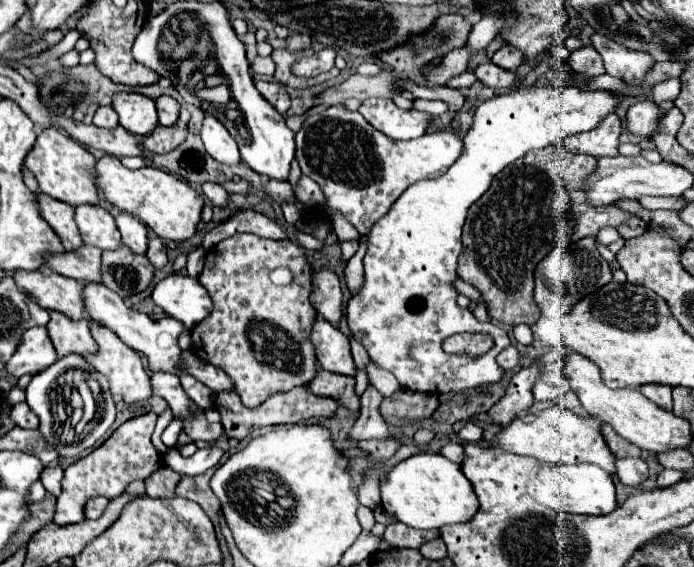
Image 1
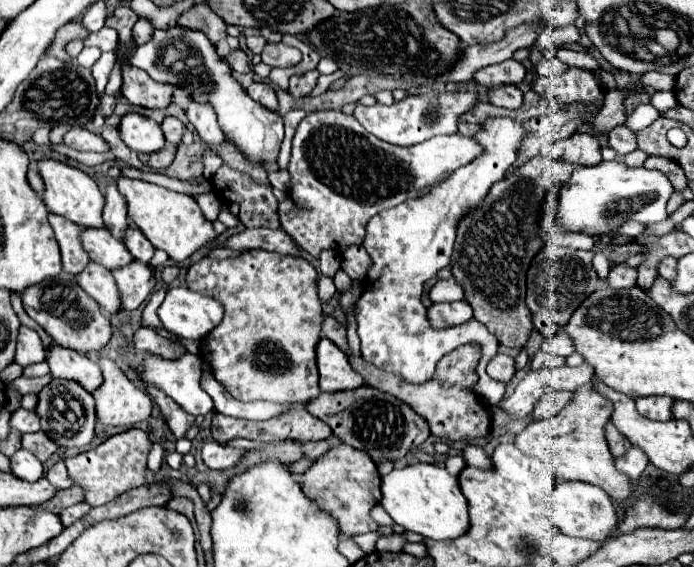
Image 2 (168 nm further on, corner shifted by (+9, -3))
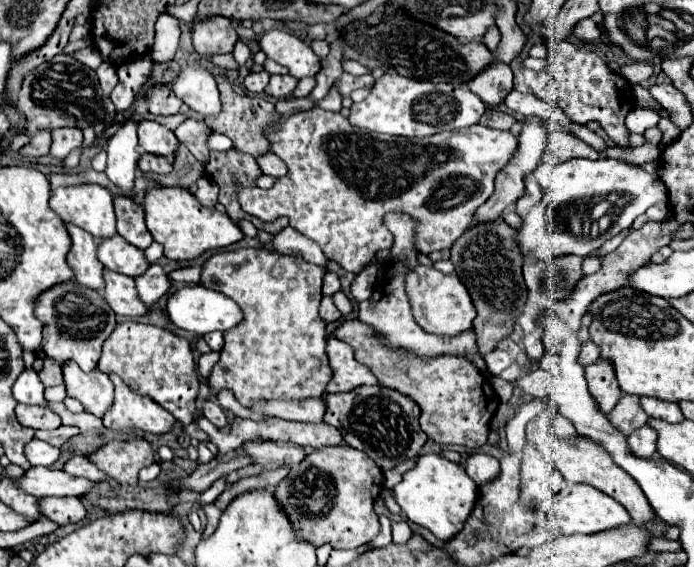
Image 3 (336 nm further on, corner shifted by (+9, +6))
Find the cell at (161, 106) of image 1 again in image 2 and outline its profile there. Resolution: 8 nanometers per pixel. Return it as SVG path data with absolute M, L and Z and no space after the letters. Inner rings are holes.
M167 117L167 119L163 121L161 129L163 129L165 139L167 139L169 143L175 143L175 145L179 145L179 143L181 143L181 137L183 137L185 125L183 125L177 117Z

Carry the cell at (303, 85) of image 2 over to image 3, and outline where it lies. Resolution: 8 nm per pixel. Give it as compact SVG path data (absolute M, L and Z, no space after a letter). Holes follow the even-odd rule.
M275 74L275 76L271 76L271 82L265 88L265 94L275 96L275 98L285 98L297 88L297 84L299 84L299 78L291 76L291 74L285 74L285 76Z

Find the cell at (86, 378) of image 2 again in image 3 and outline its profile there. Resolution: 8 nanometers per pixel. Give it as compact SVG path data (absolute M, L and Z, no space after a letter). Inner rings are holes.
M65 362L61 368L67 394L77 398L87 412L101 418L113 402L113 382L109 376L99 368L83 372L75 362Z

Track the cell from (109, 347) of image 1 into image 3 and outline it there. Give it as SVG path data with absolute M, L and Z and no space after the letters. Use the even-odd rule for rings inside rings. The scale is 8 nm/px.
M109 374L115 384L115 400L103 416L103 424L111 430L145 430L153 434L163 434L171 430L175 418L165 412L157 402L147 396L133 392L117 374Z

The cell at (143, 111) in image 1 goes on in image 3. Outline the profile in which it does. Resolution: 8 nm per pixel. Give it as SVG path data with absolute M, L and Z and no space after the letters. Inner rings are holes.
M139 120L137 124L139 124L137 136L139 136L141 150L145 150L149 154L157 154L157 156L173 156L175 154L179 142L169 128L165 128L159 122L153 122L153 120Z

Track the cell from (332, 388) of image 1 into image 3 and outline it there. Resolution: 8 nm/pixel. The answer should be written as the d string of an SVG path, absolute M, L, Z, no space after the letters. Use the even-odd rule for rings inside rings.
M359 386L351 392L325 394L323 398L327 406L323 422L341 430L343 440L351 448L369 454L381 470L391 470L393 466L413 458L427 440L425 432L419 428L419 406L397 390L383 386ZM413 406L417 408L417 416L413 416Z

